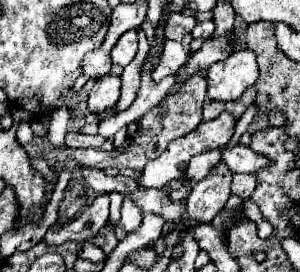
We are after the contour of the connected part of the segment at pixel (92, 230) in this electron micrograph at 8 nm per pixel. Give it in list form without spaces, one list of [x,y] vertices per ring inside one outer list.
[[[108,193],[98,195],[98,199],[94,199],[94,203],[88,205],[78,219],[60,227],[60,231],[56,231],[56,227],[50,227],[48,233],[44,235],[44,241],[48,245],[62,245],[66,241],[94,239],[96,233],[108,223],[108,205],[110,205]]]

